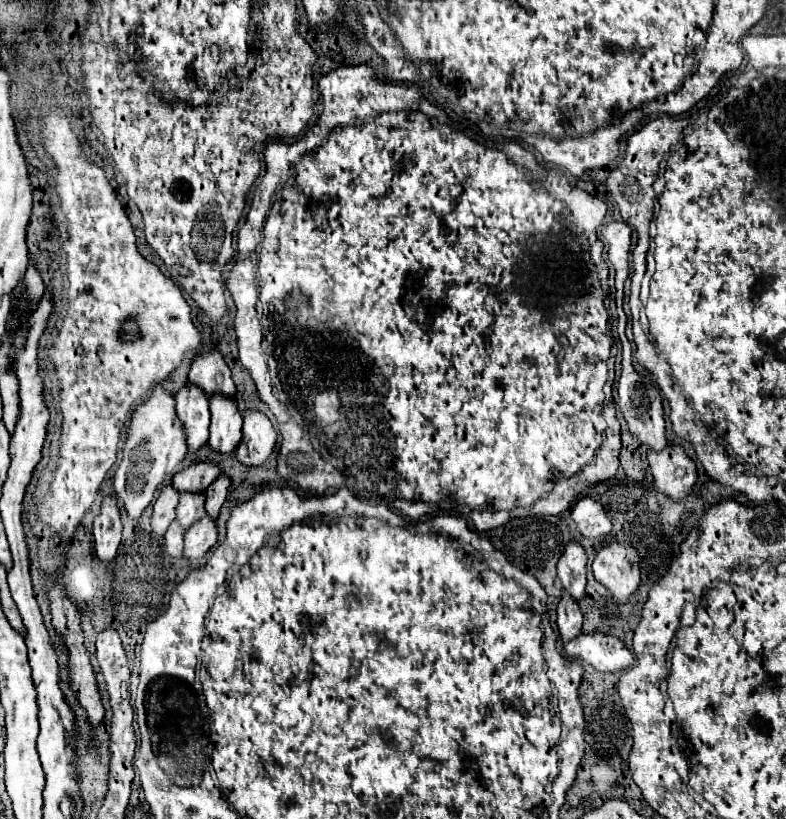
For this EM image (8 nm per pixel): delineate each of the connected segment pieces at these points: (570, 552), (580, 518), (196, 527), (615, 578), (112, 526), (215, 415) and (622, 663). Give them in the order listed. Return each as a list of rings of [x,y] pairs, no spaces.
[[[570,541],[558,559],[558,577],[562,587],[572,593],[576,601],[582,599],[586,587],[586,551],[578,541]]]
[[[582,497],[572,509],[572,519],[578,525],[578,531],[588,539],[604,539],[612,529],[602,503],[594,497]]]
[[[208,513],[202,517],[202,521],[196,521],[190,529],[186,529],[184,535],[184,555],[188,559],[200,559],[208,553],[208,549],[216,543],[216,519]]]
[[[626,541],[608,543],[606,547],[602,547],[598,551],[598,555],[592,563],[592,571],[594,571],[596,581],[600,581],[614,595],[614,601],[624,603],[640,585],[640,557],[638,557],[638,551]]]
[[[104,497],[100,515],[94,517],[92,523],[92,535],[94,535],[94,547],[98,557],[108,563],[116,557],[116,549],[120,545],[122,535],[122,523],[120,523],[120,509],[116,497]]]
[[[210,397],[210,447],[218,453],[234,453],[240,443],[242,415],[238,411],[236,399],[226,401],[226,397]]]
[[[582,633],[582,637],[568,641],[564,651],[568,657],[590,663],[596,671],[620,671],[634,661],[634,655],[626,645],[610,633]]]

